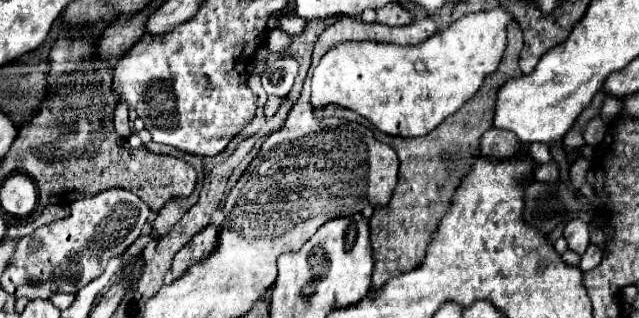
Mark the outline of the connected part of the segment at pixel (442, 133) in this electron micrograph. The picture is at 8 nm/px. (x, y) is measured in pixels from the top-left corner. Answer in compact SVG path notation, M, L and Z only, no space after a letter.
M512 19L508 23L508 43L504 57L494 73L490 73L476 95L466 101L454 115L444 119L430 135L426 137L392 137L382 133L380 129L372 129L376 139L394 147L400 157L400 173L398 185L392 193L392 199L384 207L376 207L370 219L372 233L372 249L374 249L374 273L372 273L372 289L382 287L390 277L400 275L412 269L424 257L428 239L440 221L440 215L448 209L448 203L458 187L458 181L470 169L474 157L480 155L478 145L484 131L492 127L492 107L498 87L510 77L518 77L522 71L518 67L518 57L522 51L522 29Z

